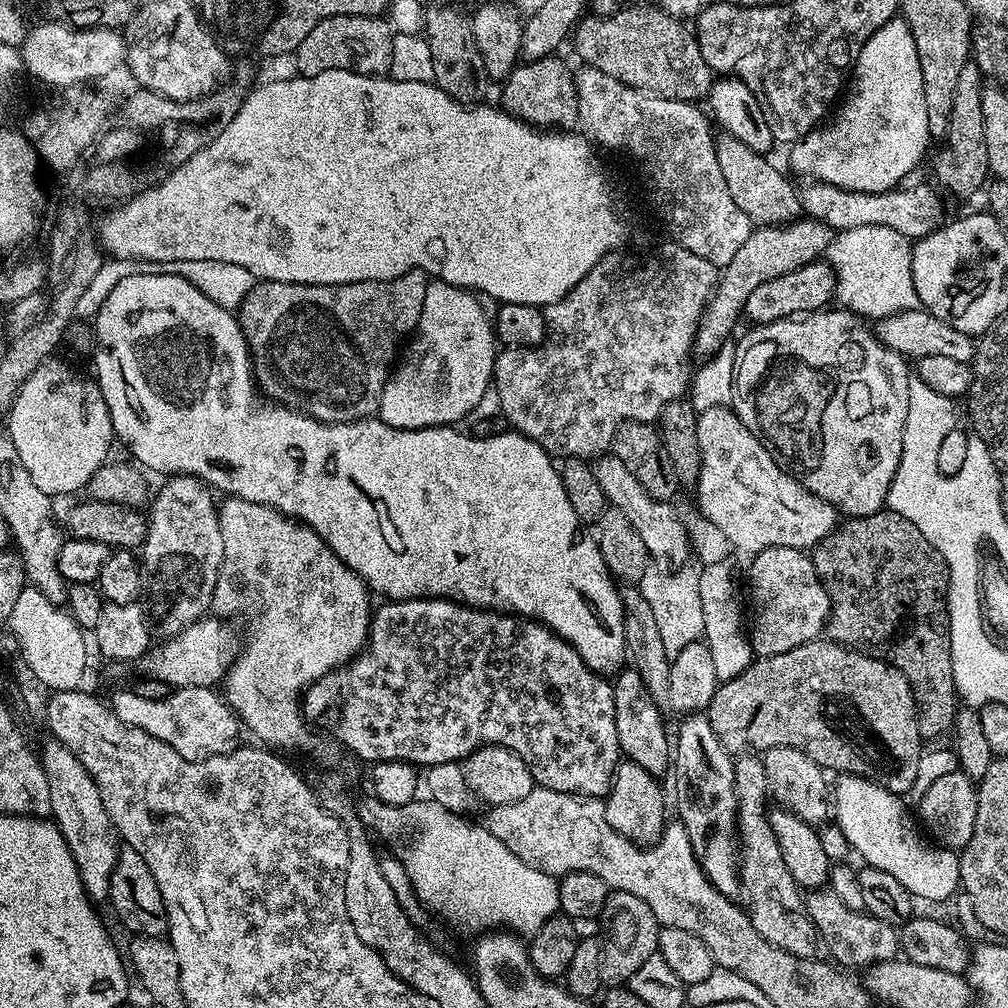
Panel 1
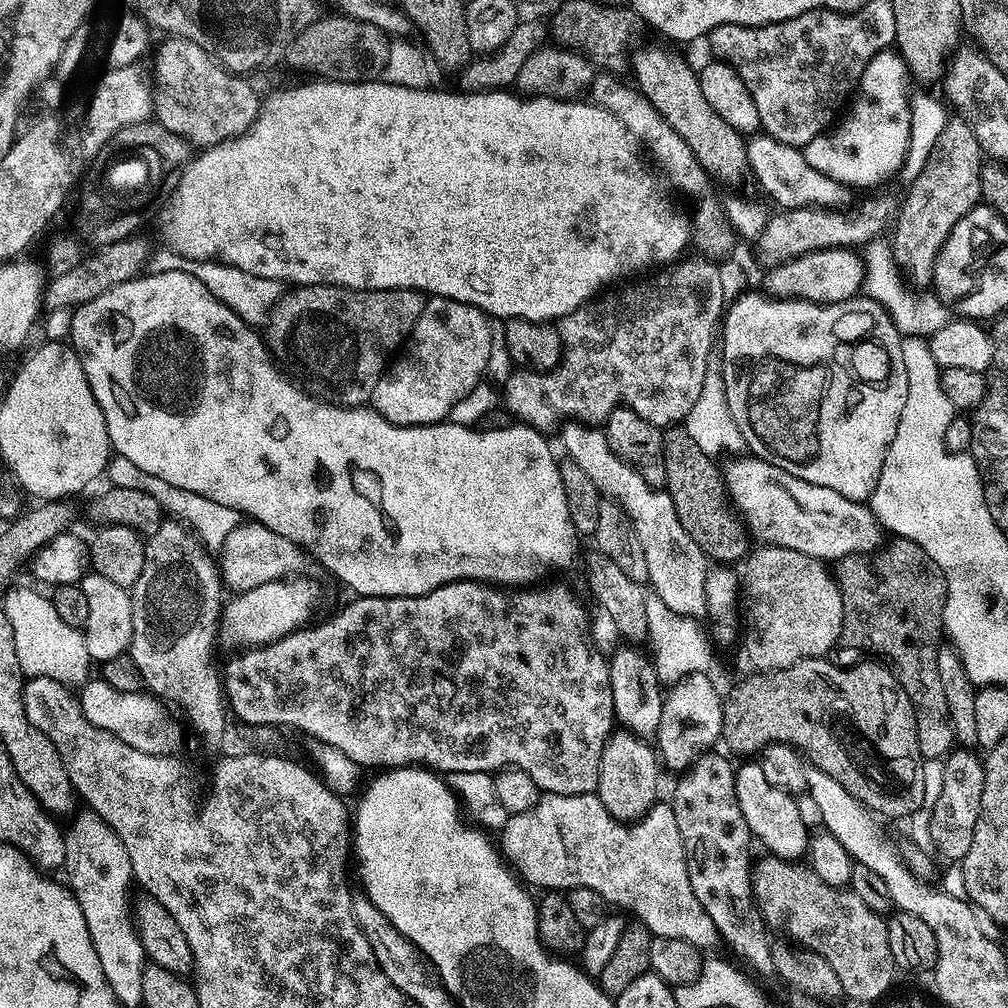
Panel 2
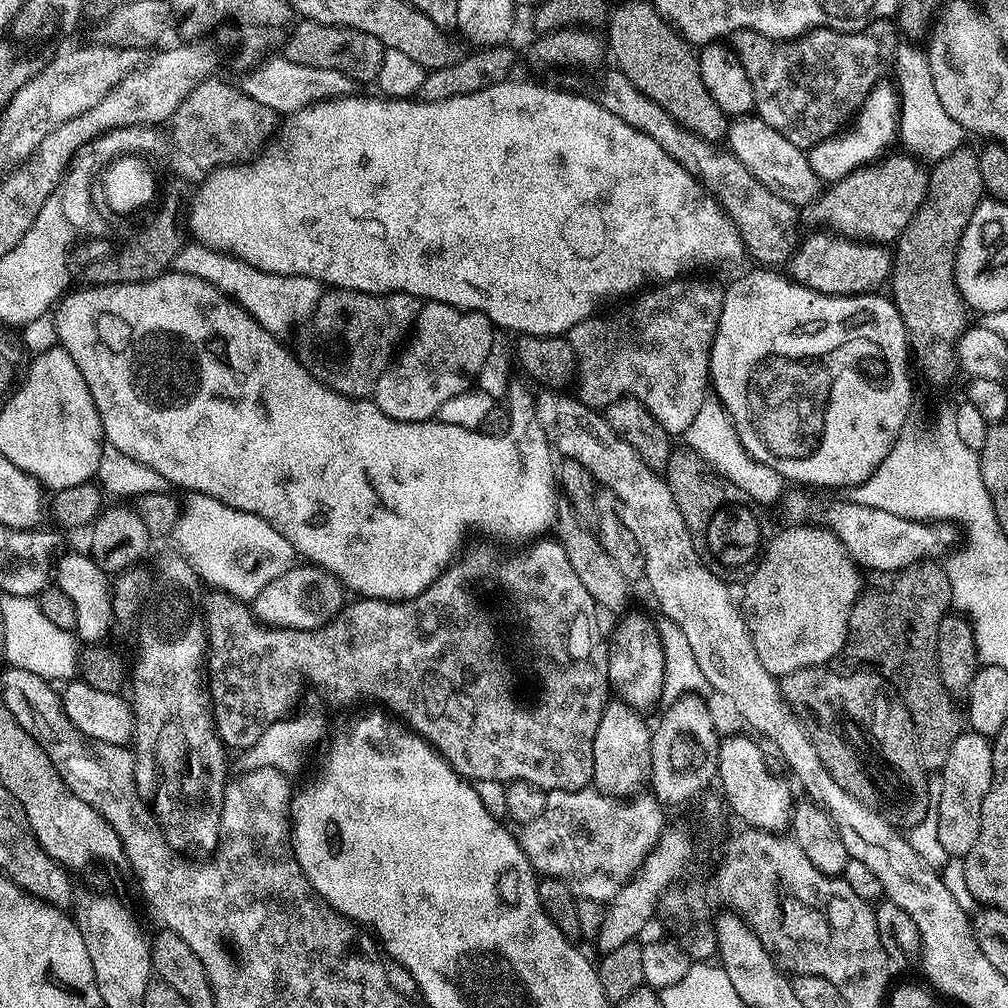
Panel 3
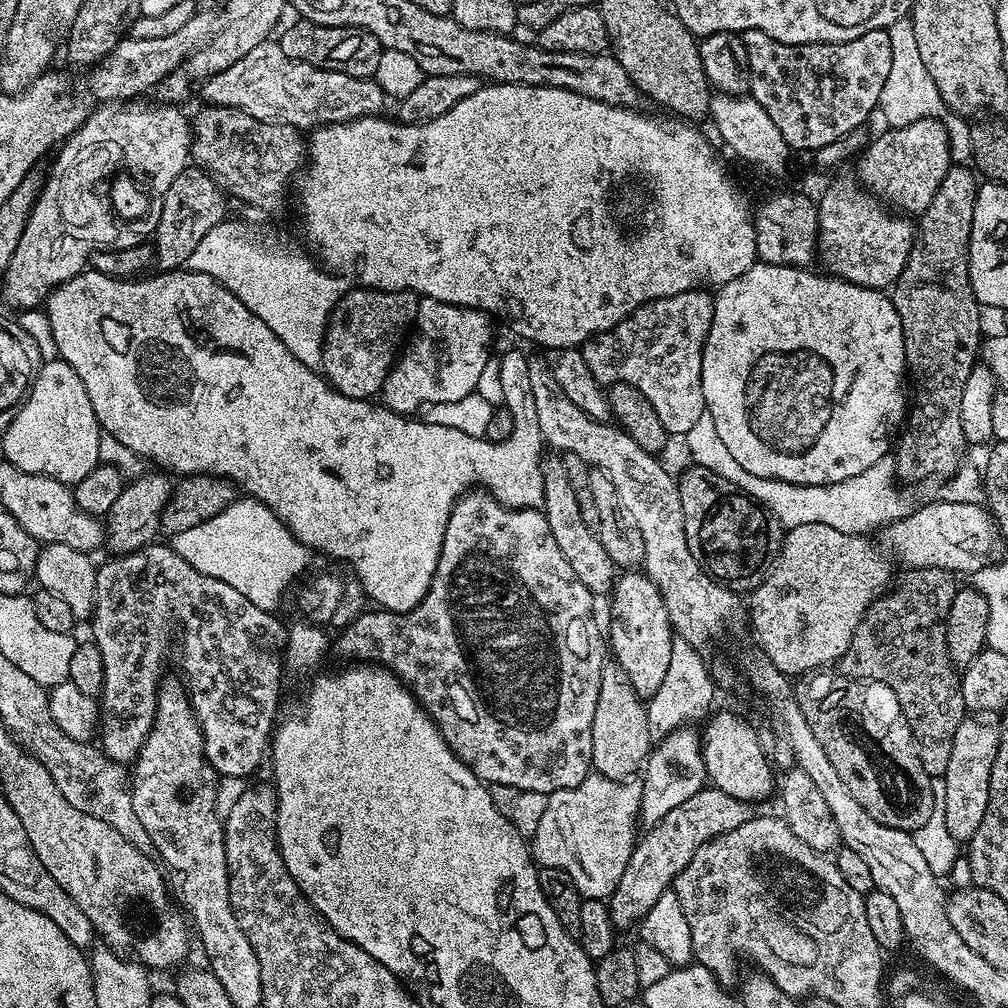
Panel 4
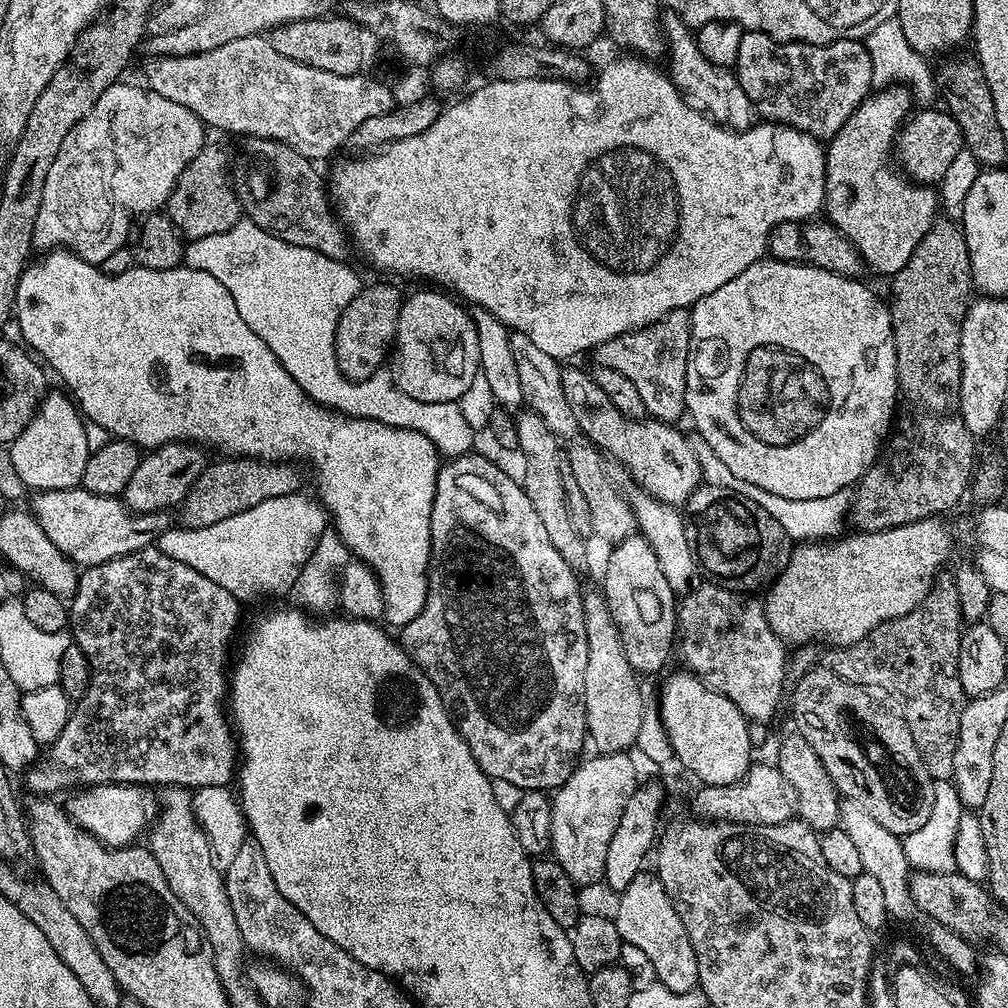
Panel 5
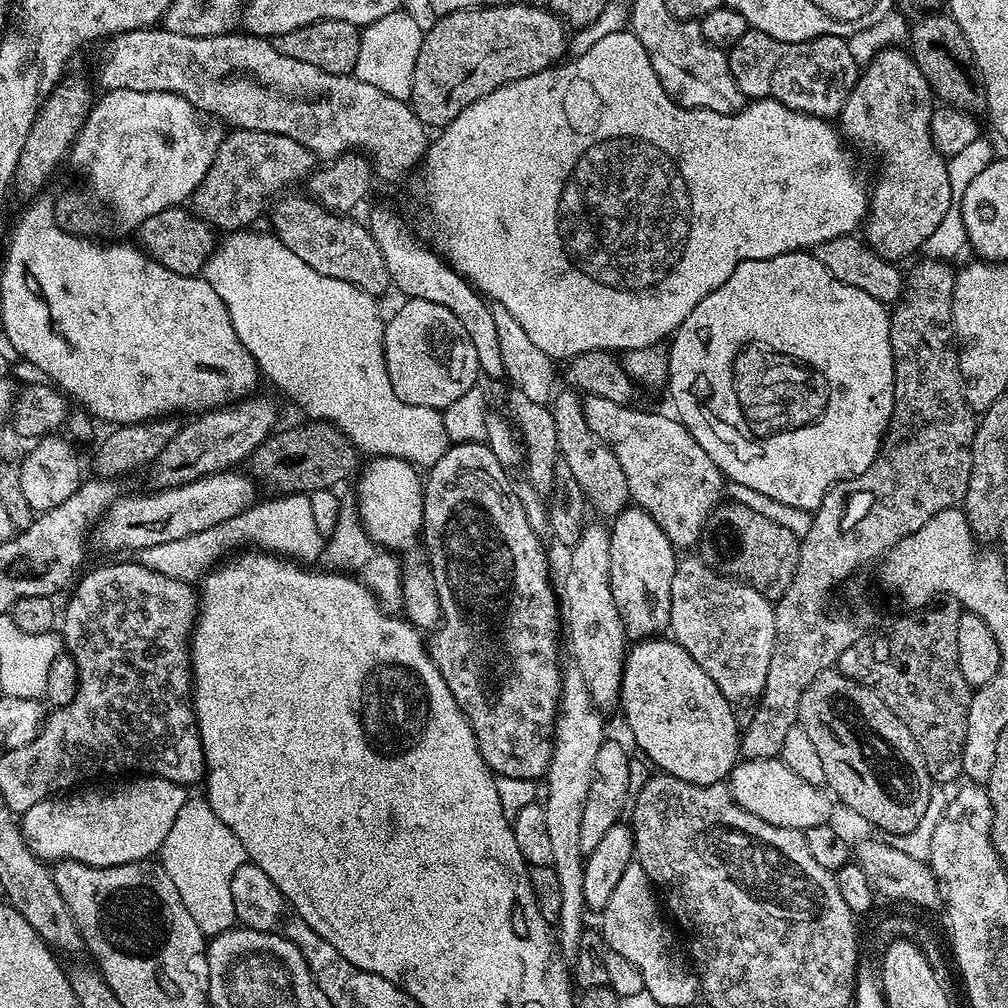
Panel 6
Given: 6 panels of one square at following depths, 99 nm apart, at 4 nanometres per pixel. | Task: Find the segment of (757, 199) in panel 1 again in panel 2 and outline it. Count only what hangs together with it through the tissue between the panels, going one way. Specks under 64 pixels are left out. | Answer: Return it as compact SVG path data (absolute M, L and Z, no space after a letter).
M648 48L642 50L631 57L634 79L637 89L643 93L645 98L655 106L663 115L663 118L687 145L694 150L694 154L699 158L703 168L707 169L709 175L715 181L722 181L726 184L738 184L746 176L749 177L751 167L748 156L748 145L743 133L738 132L734 126L723 121L714 111L714 106L703 96L700 77L682 57L674 52L662 48Z

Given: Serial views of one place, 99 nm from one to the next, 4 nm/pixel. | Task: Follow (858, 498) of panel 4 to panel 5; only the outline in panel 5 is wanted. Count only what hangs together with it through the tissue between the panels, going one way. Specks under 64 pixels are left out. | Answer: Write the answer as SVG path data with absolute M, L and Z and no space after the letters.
M697 439L693 443L693 448L695 456L699 460L701 477L705 480L705 483L720 486L722 489L734 490L736 493L742 494L743 497L750 498L752 502L757 502L758 506L762 506L786 530L789 539L793 541L820 542L825 538L835 537L839 533L836 531L843 526L844 520L846 524L849 519L850 496L847 491L842 490L838 494L830 494L826 498L784 498L782 495L771 494L769 491L762 490L760 486L751 485L735 477L727 469L726 464L714 454L714 450L710 448L706 441Z

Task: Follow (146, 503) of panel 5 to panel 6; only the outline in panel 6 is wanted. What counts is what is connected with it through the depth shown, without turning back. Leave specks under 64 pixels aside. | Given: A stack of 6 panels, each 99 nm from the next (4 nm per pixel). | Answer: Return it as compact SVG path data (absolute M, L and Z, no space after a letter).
M253 394L226 408L201 412L188 425L177 427L174 438L166 442L166 450L150 465L153 489L173 488L210 474L227 472L243 465L262 442L272 435L276 424L276 404L268 396Z

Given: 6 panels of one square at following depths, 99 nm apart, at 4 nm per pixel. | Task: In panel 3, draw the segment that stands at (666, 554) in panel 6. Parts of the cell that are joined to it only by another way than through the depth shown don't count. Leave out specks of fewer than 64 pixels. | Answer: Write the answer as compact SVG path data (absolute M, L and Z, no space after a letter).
M629 611L627 614L621 615L619 617L620 625L613 630L612 636L610 632L610 639L608 640L608 683L610 685L611 691L622 701L623 704L628 704L629 707L633 708L638 713L648 714L648 711L655 706L656 703L661 703L664 694L664 655L662 654L662 642L660 641L660 630L657 621L651 620L648 616L643 616L640 612Z

